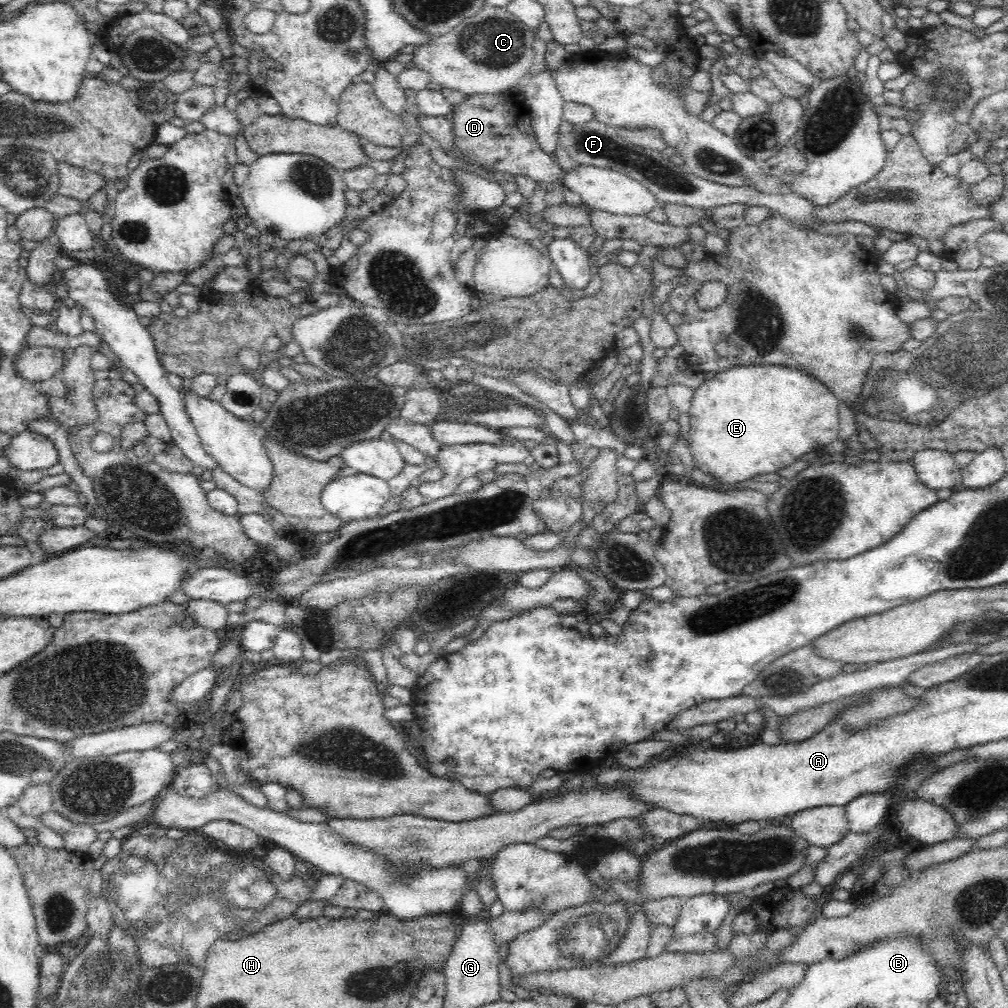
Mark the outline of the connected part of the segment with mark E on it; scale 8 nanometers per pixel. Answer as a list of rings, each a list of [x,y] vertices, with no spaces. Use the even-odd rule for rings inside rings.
[[[737,365],[727,369],[725,372],[716,373],[712,380],[706,380],[696,388],[693,393],[693,400],[689,411],[690,426],[689,444],[693,454],[694,465],[704,473],[711,474],[718,478],[718,484],[735,484],[751,480],[752,476],[757,474],[776,473],[778,469],[788,467],[794,463],[796,458],[800,458],[806,452],[813,452],[817,448],[823,448],[834,442],[839,437],[840,419],[839,419],[839,401],[824,383],[818,381],[818,378],[808,375],[802,369],[794,369],[782,365]]]

